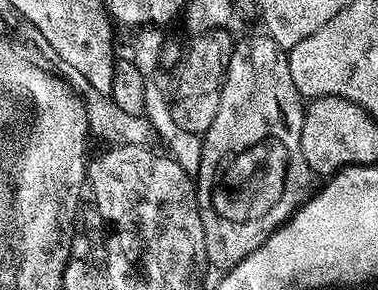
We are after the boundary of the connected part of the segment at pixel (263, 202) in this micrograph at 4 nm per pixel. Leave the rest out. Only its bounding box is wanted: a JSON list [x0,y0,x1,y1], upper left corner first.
[197,33,313,269]

